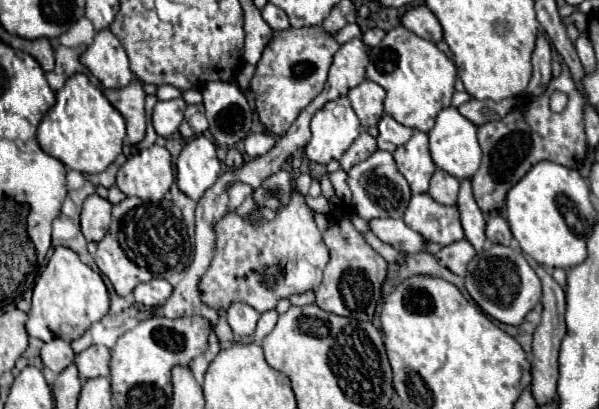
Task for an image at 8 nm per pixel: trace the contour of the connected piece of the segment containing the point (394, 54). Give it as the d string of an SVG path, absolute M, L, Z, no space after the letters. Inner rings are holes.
M401 24L389 30L381 44L369 52L367 78L387 92L385 112L413 130L429 132L441 108L449 108L455 92L455 74L453 62L433 42L419 38Z

